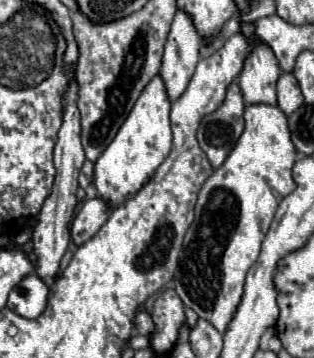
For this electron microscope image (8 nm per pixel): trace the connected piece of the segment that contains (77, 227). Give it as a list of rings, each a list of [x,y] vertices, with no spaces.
[[[101,198],[85,200],[71,222],[71,240],[77,246],[81,246],[105,224],[107,216],[109,216],[109,206],[105,200]]]

